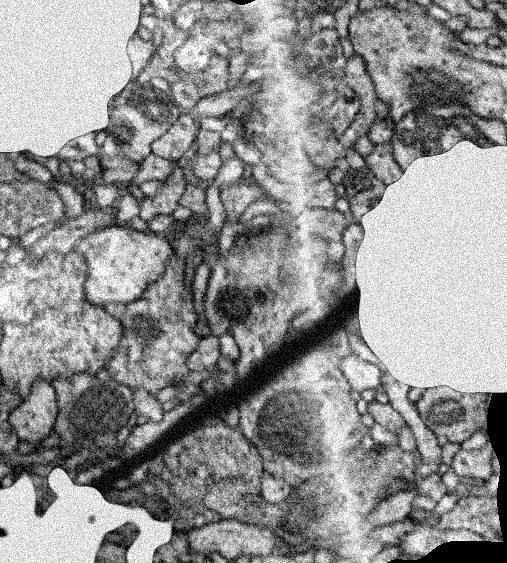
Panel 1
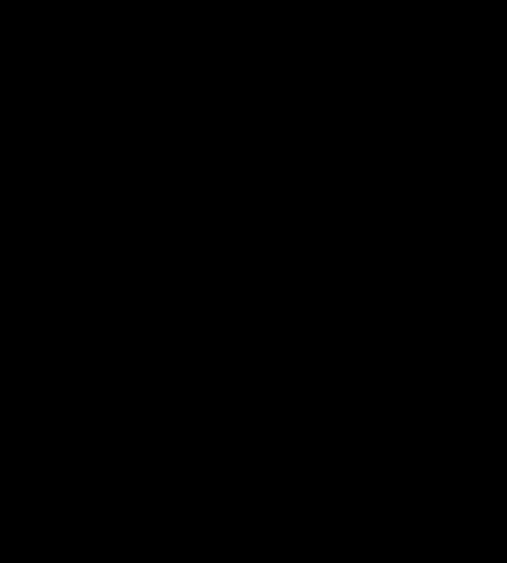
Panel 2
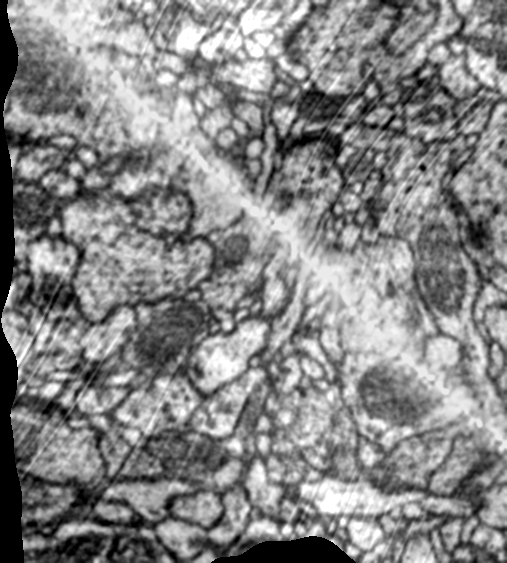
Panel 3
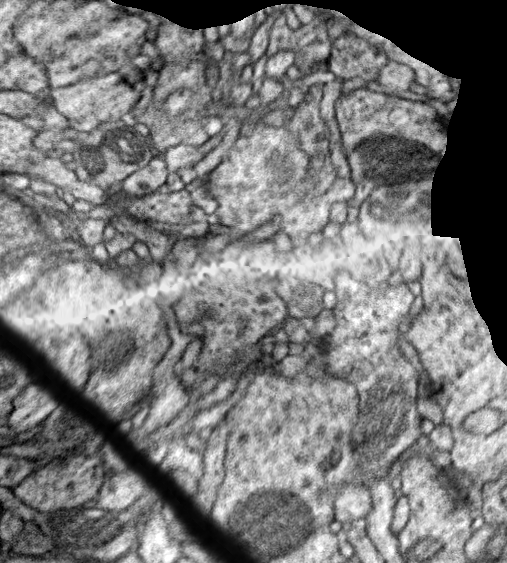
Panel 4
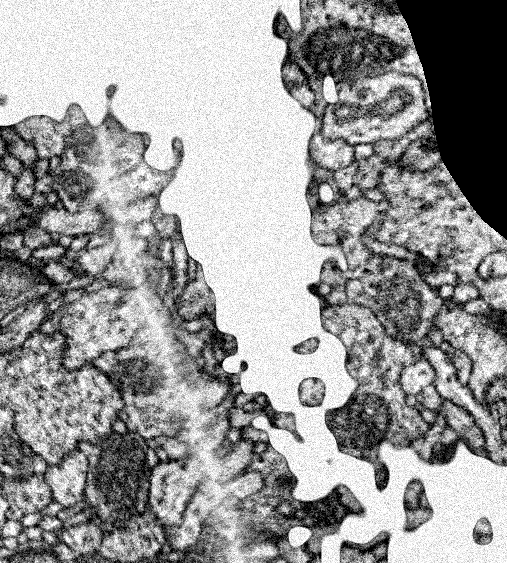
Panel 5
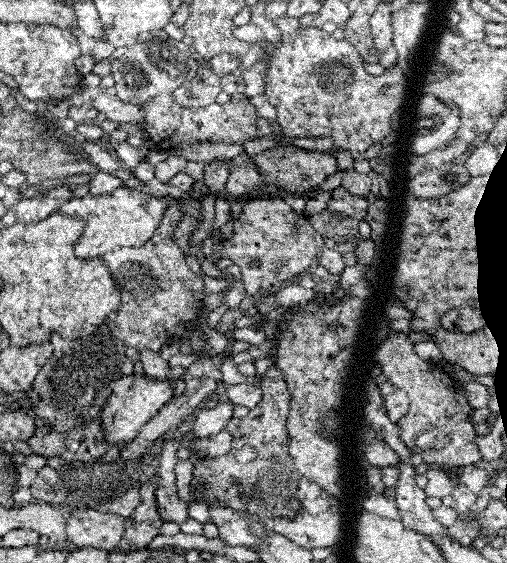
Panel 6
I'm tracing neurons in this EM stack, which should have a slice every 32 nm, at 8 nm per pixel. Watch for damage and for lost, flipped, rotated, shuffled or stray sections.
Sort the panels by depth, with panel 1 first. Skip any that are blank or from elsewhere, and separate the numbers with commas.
1, 3, 4, 5, 6

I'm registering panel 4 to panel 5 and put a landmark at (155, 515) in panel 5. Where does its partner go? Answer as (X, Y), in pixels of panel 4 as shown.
(101, 464)

